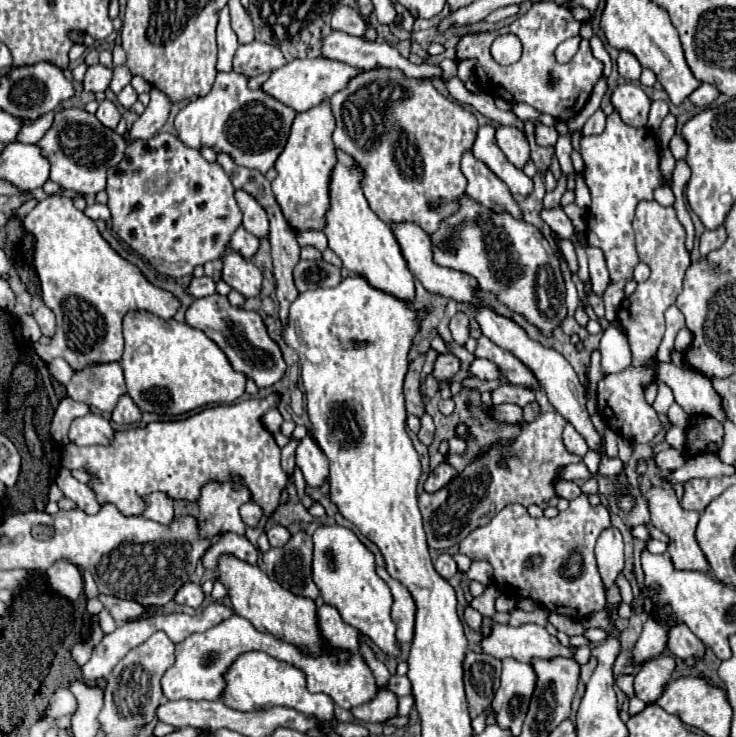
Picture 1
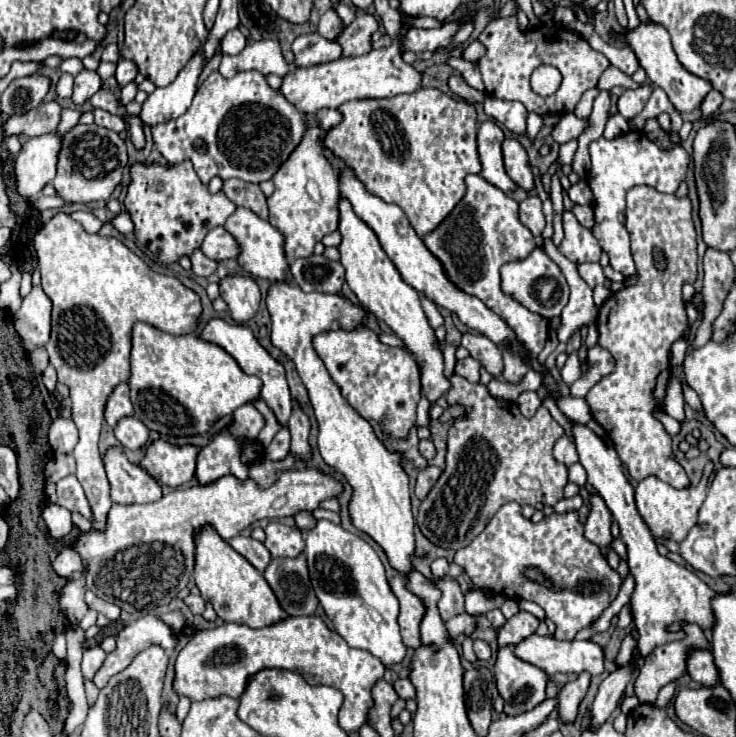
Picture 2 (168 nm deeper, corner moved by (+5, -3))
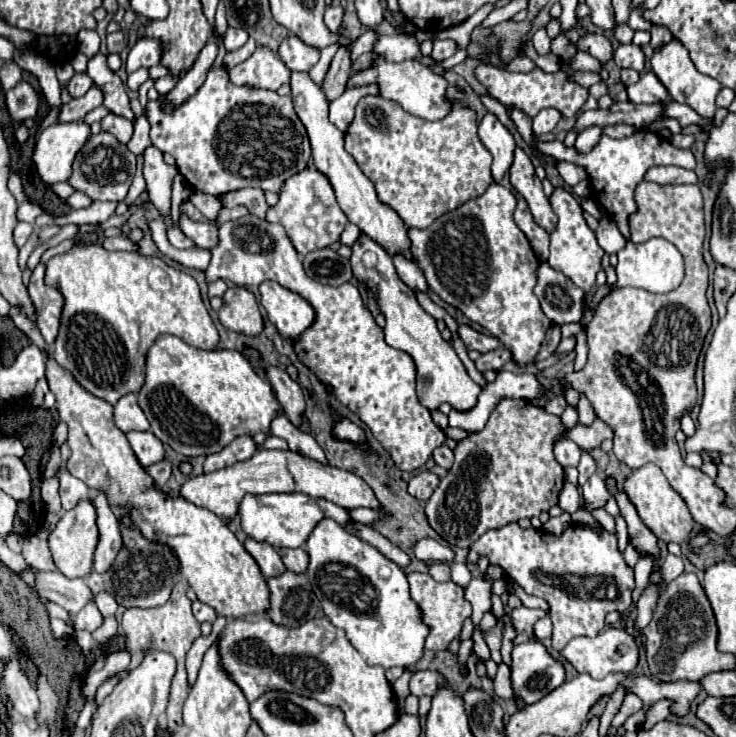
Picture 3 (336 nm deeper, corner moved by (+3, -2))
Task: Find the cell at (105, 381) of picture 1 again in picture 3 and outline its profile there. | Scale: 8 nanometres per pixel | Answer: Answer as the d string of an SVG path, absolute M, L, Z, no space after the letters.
M127 394L115 404L115 424L123 432L131 432L131 430L145 432L145 430L149 430L149 422L147 422L141 406L137 404L135 394Z

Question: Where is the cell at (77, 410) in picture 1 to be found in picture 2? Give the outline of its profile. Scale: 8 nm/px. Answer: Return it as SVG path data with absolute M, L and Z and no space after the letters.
M57 417L49 427L49 445L55 453L71 453L77 445L77 427L71 419Z

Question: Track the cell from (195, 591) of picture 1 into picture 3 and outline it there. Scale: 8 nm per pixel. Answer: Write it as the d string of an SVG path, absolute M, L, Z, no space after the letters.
M193 602L193 614L195 614L195 618L199 620L199 622L215 622L215 618L217 618L217 614L215 614L215 610L211 608L211 606L207 606L207 604L203 604L203 602Z

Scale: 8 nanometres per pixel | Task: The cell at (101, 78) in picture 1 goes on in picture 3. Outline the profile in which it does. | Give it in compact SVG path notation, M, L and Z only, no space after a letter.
M75 74L75 76L67 82L67 92L71 94L71 98L79 98L79 96L83 96L91 86L93 86L93 80L91 80L87 74Z

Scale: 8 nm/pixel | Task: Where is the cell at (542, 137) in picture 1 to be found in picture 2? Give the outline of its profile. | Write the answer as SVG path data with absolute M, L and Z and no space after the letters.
M567 113L563 117L559 117L559 121L555 123L553 131L551 131L551 137L555 143L567 143L569 139L575 139L583 133L583 129L587 127L587 121L585 119L577 119L573 113Z

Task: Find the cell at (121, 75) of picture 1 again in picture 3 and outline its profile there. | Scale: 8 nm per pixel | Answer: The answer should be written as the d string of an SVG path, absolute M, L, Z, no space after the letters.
M141 38L129 52L127 58L127 72L131 74L137 68L151 68L157 66L161 62L161 52L165 52L161 40L149 40L149 38Z

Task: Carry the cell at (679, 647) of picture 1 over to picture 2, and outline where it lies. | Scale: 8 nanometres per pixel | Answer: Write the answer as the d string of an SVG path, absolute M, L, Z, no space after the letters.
M695 649L695 653L687 655L687 673L691 675L693 681L707 685L707 687L719 683L717 667L707 649Z

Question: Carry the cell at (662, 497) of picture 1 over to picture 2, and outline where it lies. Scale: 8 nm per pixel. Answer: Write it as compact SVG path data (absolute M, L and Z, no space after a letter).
M647 477L647 479L639 481L639 485L635 487L635 503L637 503L637 509L643 517L643 521L647 523L649 531L653 533L653 537L669 537L671 541L681 543L687 537L689 529L697 523L699 507L705 501L705 489L707 489L705 479L697 487L675 489L663 481L659 481L657 477Z

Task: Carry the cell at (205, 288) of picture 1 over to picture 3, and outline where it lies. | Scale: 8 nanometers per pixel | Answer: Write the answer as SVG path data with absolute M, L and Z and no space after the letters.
M231 286L223 294L223 306L219 310L219 322L239 334L257 336L263 330L263 318L255 296L239 286Z

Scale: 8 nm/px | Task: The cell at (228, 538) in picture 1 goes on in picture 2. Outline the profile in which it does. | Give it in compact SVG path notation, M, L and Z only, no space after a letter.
M237 535L237 537L231 537L227 541L237 553L241 553L257 571L265 571L265 567L269 565L271 561L271 553L265 549L263 543L251 539L251 537L243 537L243 535Z

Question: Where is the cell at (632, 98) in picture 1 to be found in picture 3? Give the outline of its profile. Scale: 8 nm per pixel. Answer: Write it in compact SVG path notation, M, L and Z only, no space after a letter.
M653 72L641 74L639 82L627 88L627 94L629 94L629 100L635 104L655 104L669 98L667 88L661 84L661 80L657 80Z

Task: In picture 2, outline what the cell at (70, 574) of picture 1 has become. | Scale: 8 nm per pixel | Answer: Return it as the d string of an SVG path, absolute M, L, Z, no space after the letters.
M63 549L61 553L57 553L57 557L53 559L51 565L53 565L53 571L63 579L67 579L71 573L83 569L81 559L73 549Z

